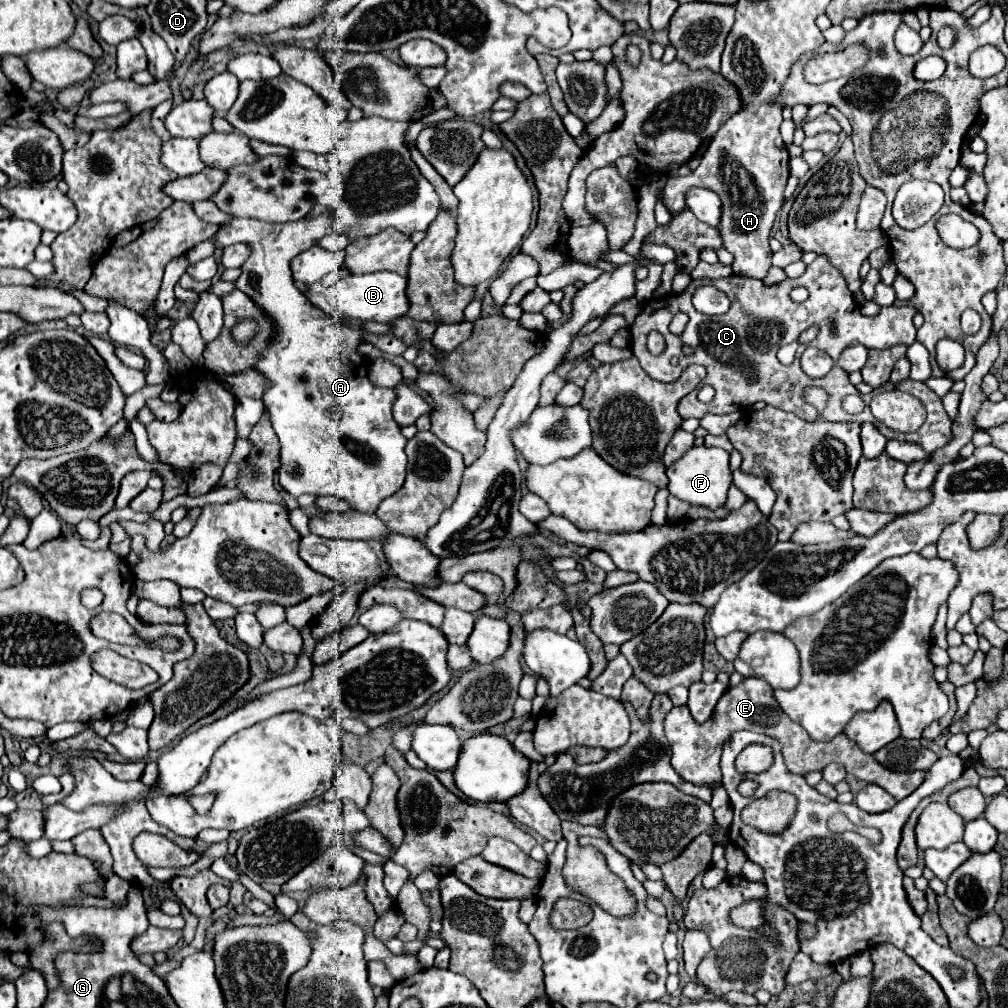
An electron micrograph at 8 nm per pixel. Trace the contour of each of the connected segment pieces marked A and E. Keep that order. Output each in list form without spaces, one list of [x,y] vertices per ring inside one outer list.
[[[332,213],[304,217],[300,221],[280,225],[254,219],[232,219],[218,227],[218,233],[214,233],[212,241],[216,249],[224,249],[232,243],[250,245],[252,253],[242,265],[242,275],[236,279],[236,289],[252,297],[252,301],[264,309],[264,315],[274,325],[274,335],[252,369],[262,373],[270,383],[262,395],[262,403],[268,409],[272,429],[280,441],[280,467],[276,471],[280,487],[292,497],[302,493],[334,495],[342,501],[348,501],[352,509],[366,513],[372,511],[370,505],[380,505],[382,499],[390,497],[404,485],[406,437],[400,433],[398,423],[392,419],[392,401],[396,397],[394,391],[376,387],[368,379],[366,357],[358,353],[358,345],[364,343],[362,331],[350,329],[348,325],[342,325],[334,317],[314,307],[294,284],[290,261],[298,253],[316,245],[318,239],[334,231],[340,229]]]
[[[744,679],[740,685],[726,689],[726,693],[720,697],[716,705],[716,715],[706,721],[704,725],[698,725],[688,707],[674,707],[666,715],[666,737],[672,747],[672,767],[674,771],[692,783],[714,783],[720,781],[720,753],[726,739],[740,729],[756,731],[772,735],[782,745],[782,755],[786,761],[786,767],[796,775],[806,775],[810,771],[822,771],[828,763],[840,763],[846,767],[848,773],[852,773],[856,779],[862,779],[866,783],[880,785],[886,789],[896,801],[908,797],[926,777],[926,771],[912,771],[912,773],[896,773],[890,769],[884,769],[880,763],[874,761],[872,755],[864,753],[854,741],[850,741],[844,733],[840,733],[832,741],[816,741],[812,739],[798,723],[790,721],[790,717],[780,709],[776,699],[772,697],[772,687],[760,679]]]

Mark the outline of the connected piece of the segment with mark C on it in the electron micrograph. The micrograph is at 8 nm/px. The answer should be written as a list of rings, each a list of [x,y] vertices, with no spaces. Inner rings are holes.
[[[816,257],[806,273],[798,279],[786,279],[780,285],[774,287],[764,287],[762,281],[756,279],[748,279],[748,277],[738,277],[738,275],[728,275],[722,279],[692,279],[692,283],[682,291],[682,293],[668,293],[666,297],[662,297],[660,301],[648,301],[646,305],[642,305],[642,313],[636,315],[636,321],[630,325],[630,347],[636,355],[636,359],[640,361],[642,369],[656,381],[676,381],[682,373],[682,369],[686,369],[690,363],[700,363],[706,367],[708,375],[702,381],[702,385],[712,385],[716,395],[712,403],[700,403],[696,399],[698,391],[690,391],[690,395],[686,395],[682,399],[682,403],[678,403],[678,413],[682,419],[688,417],[696,417],[702,419],[706,413],[732,413],[734,407],[750,407],[756,401],[764,401],[768,405],[780,407],[784,411],[792,411],[798,417],[806,419],[806,421],[814,421],[818,417],[818,411],[814,407],[810,407],[808,403],[802,401],[802,389],[808,385],[820,385],[828,391],[830,401],[826,407],[826,421],[860,421],[860,423],[874,423],[874,415],[868,409],[870,403],[870,395],[866,395],[864,403],[864,411],[858,413],[856,417],[850,417],[844,409],[842,409],[842,399],[850,393],[856,393],[854,385],[848,381],[848,373],[844,369],[840,369],[838,365],[834,365],[830,369],[828,375],[824,375],[822,379],[812,379],[808,377],[802,369],[800,369],[800,353],[806,345],[798,345],[796,351],[796,359],[790,365],[782,365],[776,357],[778,349],[782,345],[794,343],[798,341],[800,333],[810,329],[812,325],[818,325],[818,337],[814,341],[810,341],[808,345],[812,347],[822,347],[834,361],[838,361],[840,353],[854,341],[862,341],[866,347],[878,347],[878,349],[888,349],[892,345],[912,345],[914,343],[914,325],[912,325],[912,317],[918,313],[918,309],[912,307],[882,307],[878,315],[868,317],[860,313],[860,307],[856,305],[852,291],[848,289],[848,283],[844,281],[844,277],[840,277],[840,271],[826,259],[826,257]],[[698,285],[714,285],[718,289],[722,289],[726,293],[726,297],[732,301],[730,303],[730,311],[724,315],[702,315],[700,311],[694,309],[692,305],[692,293]],[[806,285],[806,289],[810,291],[810,297],[802,303],[796,303],[790,299],[790,291],[794,287]],[[684,311],[688,313],[690,321],[684,329],[682,335],[674,335],[668,325],[674,317],[674,313]],[[830,321],[834,321],[836,333],[830,333]],[[656,329],[664,335],[666,339],[666,349],[660,355],[652,355],[646,349],[646,335]],[[684,347],[692,347],[692,355],[686,355],[682,349]],[[750,375],[760,375],[758,383],[748,383]]]

